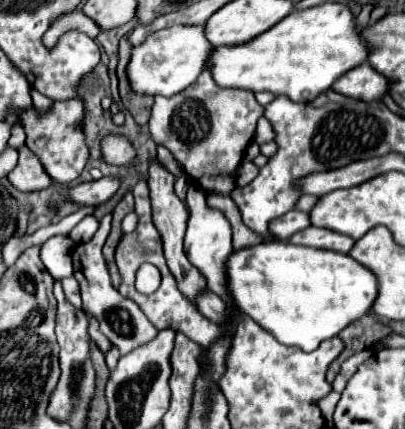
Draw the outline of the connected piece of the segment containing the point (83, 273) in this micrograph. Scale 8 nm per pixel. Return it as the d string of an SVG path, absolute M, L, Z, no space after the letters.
M104 216L100 220L100 228L94 234L92 240L78 244L72 252L72 260L74 260L74 278L80 282L80 292L82 292L82 310L90 316L94 316L100 322L100 330L104 332L104 336L116 344L120 348L120 354L128 354L144 344L148 344L150 340L154 340L158 336L158 330L154 328L152 322L148 322L148 318L142 314L140 306L130 300L124 298L114 286L112 286L112 278L106 266L106 258L102 254L102 246L104 240L110 232L110 220L112 216Z

